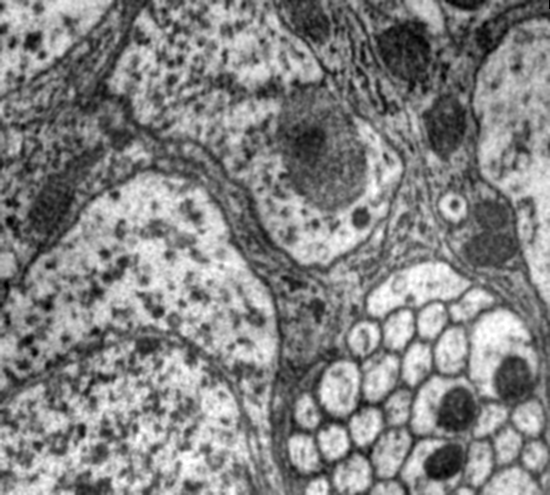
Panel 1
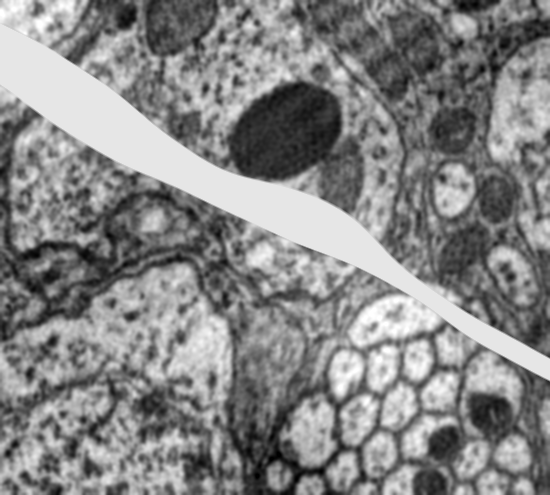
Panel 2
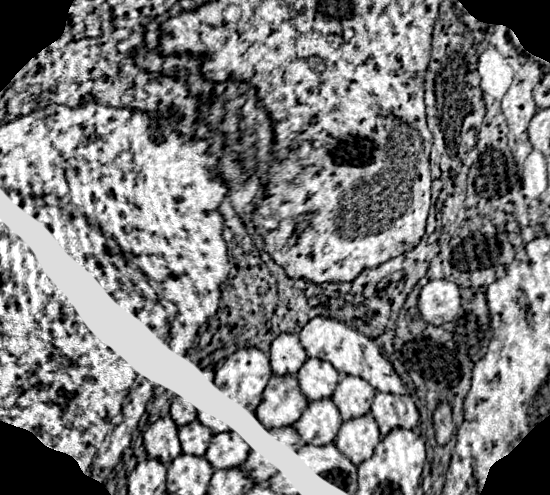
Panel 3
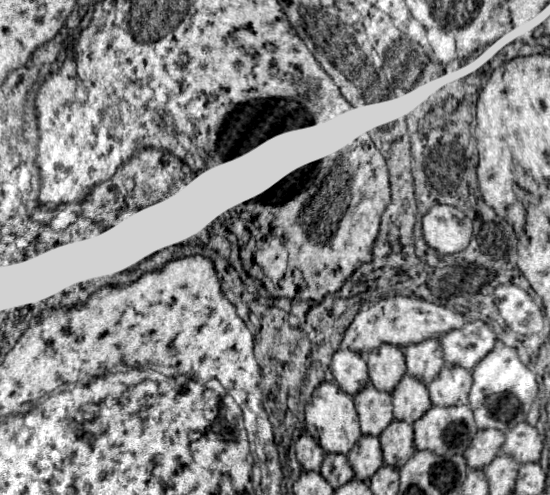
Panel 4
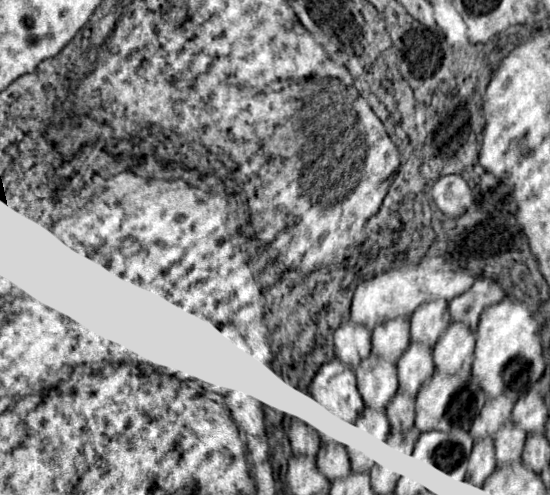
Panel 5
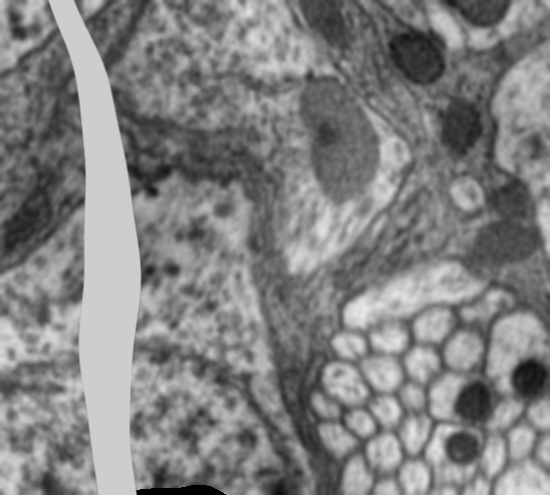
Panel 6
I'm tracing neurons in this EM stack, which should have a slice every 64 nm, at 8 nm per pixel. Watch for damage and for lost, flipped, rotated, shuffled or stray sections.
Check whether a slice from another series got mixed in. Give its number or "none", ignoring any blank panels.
none

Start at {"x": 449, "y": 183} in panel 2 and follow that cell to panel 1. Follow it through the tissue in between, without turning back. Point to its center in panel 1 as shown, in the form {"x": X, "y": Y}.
{"x": 453, "y": 207}

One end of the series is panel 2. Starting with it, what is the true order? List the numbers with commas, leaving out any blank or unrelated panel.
2, 4, 3, 5, 6, 1

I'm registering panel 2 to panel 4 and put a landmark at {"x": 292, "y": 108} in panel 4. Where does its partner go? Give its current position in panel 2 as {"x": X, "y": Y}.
{"x": 311, "y": 97}

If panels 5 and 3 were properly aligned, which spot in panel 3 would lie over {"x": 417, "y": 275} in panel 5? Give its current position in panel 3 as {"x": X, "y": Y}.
{"x": 368, "y": 345}

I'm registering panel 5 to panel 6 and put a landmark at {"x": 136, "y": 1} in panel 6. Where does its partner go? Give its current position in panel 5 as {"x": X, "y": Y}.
{"x": 117, "y": 9}

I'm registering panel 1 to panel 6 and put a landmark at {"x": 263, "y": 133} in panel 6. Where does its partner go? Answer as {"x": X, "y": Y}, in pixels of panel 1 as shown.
{"x": 229, "y": 147}

